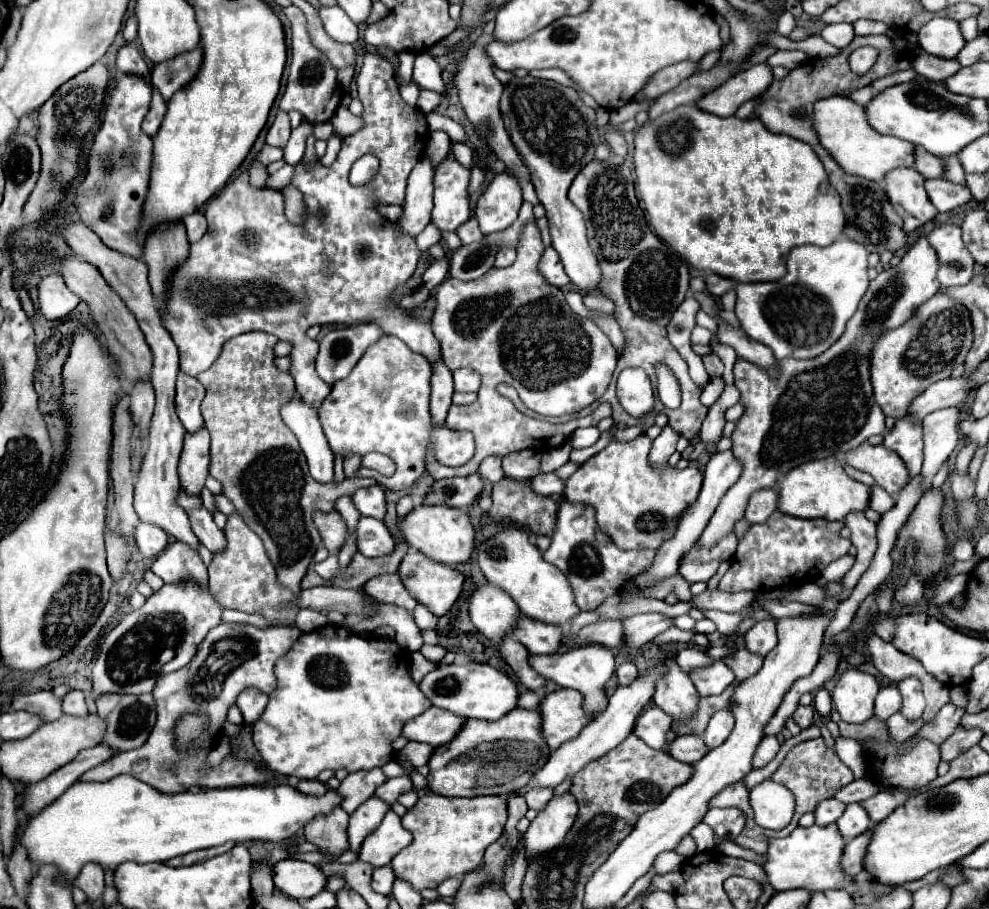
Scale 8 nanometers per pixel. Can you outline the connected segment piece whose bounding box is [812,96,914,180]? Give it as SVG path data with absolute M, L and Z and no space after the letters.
M830 96L830 98L814 102L814 124L812 126L820 138L822 148L848 174L870 178L870 180L882 180L888 170L914 166L914 144L876 132L866 122L864 108L846 96Z

